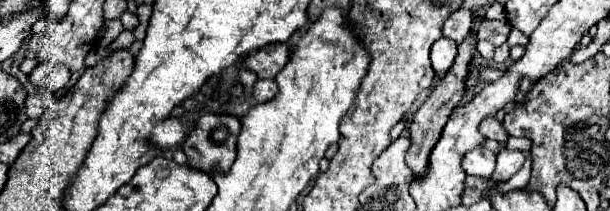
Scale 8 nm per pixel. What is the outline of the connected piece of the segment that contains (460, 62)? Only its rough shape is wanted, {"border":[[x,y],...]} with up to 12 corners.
{"border":[[469,35],[429,101],[413,115],[409,163],[425,171],[451,111],[465,93],[475,53]]}

